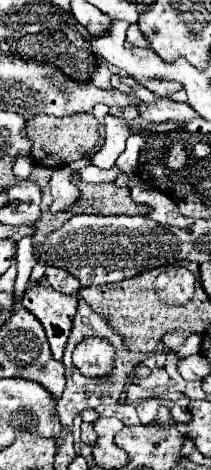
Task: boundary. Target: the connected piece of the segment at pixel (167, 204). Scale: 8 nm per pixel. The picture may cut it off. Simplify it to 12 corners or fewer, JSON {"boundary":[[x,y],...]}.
{"boundary":[[134,185],[132,199],[150,205],[158,223],[188,227],[192,219],[178,205],[164,193]]}

